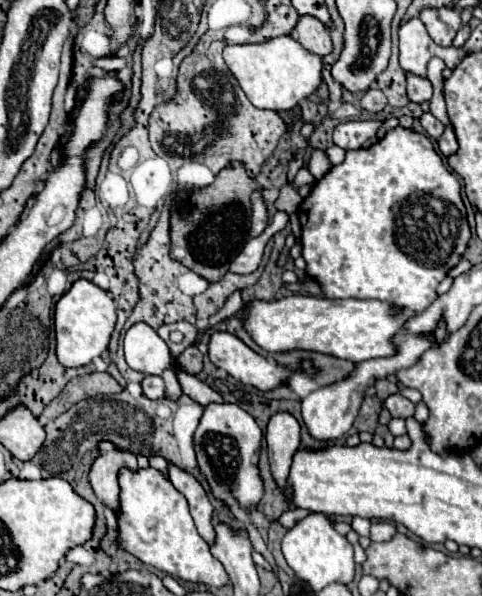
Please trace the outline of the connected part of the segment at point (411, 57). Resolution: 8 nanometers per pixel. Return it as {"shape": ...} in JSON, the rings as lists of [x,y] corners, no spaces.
{"shape":[[[412,18],[400,26],[400,66],[404,72],[426,78],[426,64],[430,58],[441,58],[453,70],[466,55],[462,48],[438,46],[426,34],[426,26],[422,26],[420,18]]]}

